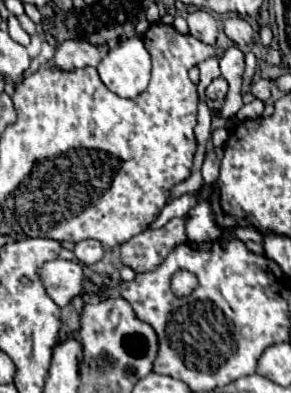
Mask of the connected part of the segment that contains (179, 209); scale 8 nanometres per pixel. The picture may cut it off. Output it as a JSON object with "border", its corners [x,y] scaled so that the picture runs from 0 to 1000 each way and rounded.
{"border":[[[636,494],[636,499],[622,499],[622,504],[601,504],[601,509],[574,514],[574,519],[560,524],[553,545],[540,545],[540,555],[512,570],[512,580],[519,580],[519,585],[553,580],[553,575],[567,575],[567,565],[581,565],[581,560],[601,555],[601,550],[629,555],[629,550],[649,539],[649,529],[663,529],[670,519],[677,519],[677,504],[670,504],[663,494]]]}

